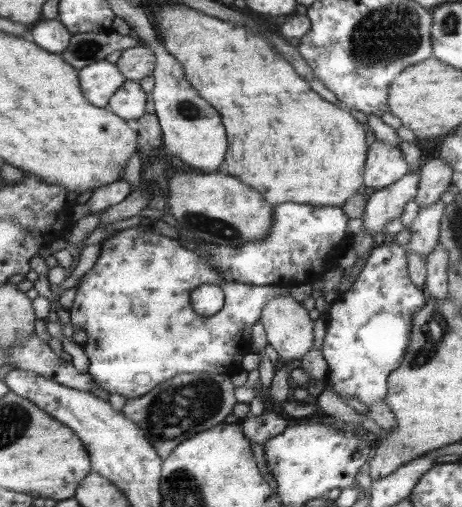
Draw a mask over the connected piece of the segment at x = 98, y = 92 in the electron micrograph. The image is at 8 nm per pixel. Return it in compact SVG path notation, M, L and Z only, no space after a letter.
M95 61L78 70L80 86L92 105L105 108L127 79L115 63Z

